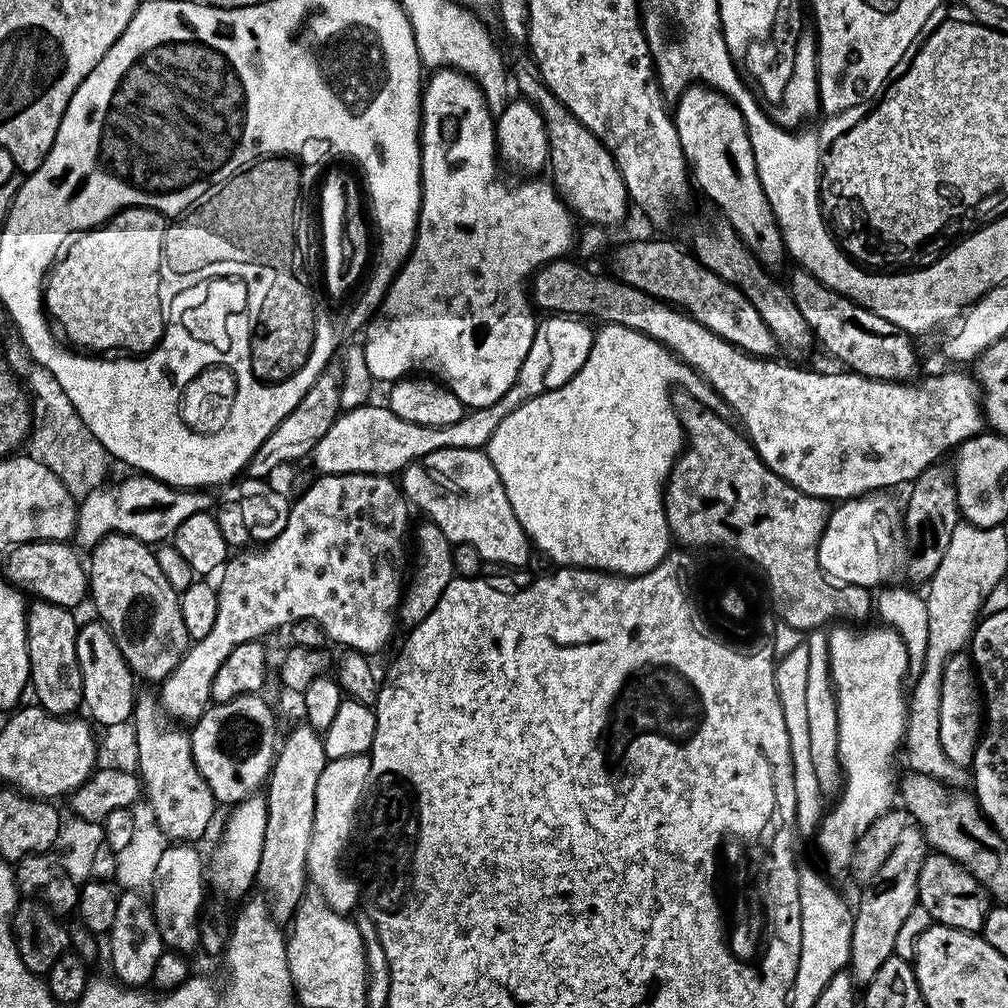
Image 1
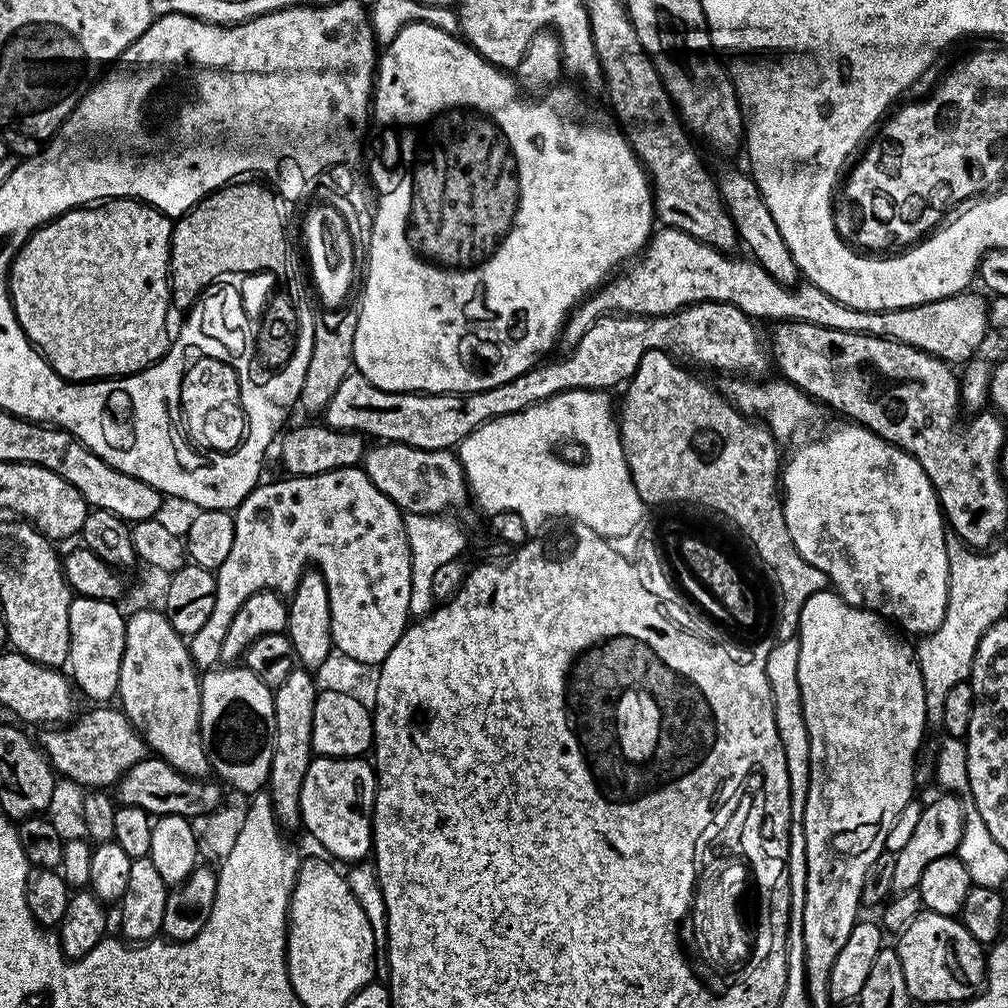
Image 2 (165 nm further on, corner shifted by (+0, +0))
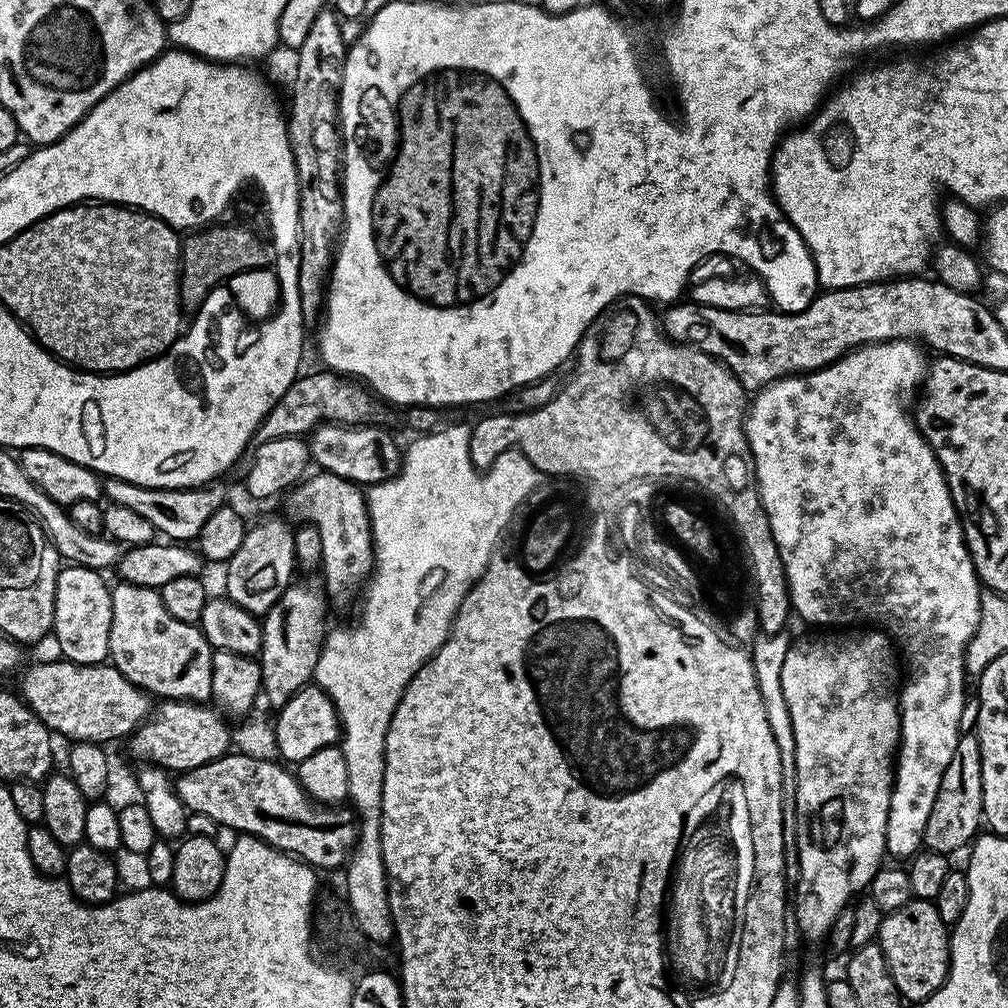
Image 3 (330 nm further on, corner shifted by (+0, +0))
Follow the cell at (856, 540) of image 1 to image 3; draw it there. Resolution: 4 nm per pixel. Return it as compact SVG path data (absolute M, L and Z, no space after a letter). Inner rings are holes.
M887 340L881 344L866 344L862 348L855 348L854 351L846 353L842 359L835 360L825 368L819 368L817 372L785 376L784 379L775 380L773 384L759 389L753 395L756 396L753 400L751 397L744 418L744 433L748 439L748 448L752 452L752 467L756 473L760 501L766 510L766 518L770 522L770 530L774 534L774 542L778 546L778 554L782 558L782 566L788 579L791 611L795 615L797 612L808 624L821 624L824 630L844 630L849 626L875 626L879 631L891 636L895 647L903 653L902 660L906 665L906 671L903 673L902 683L898 689L900 747L898 759L894 764L892 797L886 818L886 852L889 857L905 856L905 858L911 858L921 851L926 834L926 821L930 819L934 798L938 798L938 786L942 786L942 774L946 774L946 766L950 766L950 758L954 755L962 735L960 719L964 716L964 680L966 681L964 651L970 638L974 638L974 630L978 630L982 591L982 585L974 570L974 562L964 541L960 516L956 513L956 507L950 498L950 490L942 466L924 435L917 430L915 419L910 415L910 405L917 395L916 387L919 384L921 387L926 376L923 351L925 352L925 349L919 343L910 340Z

